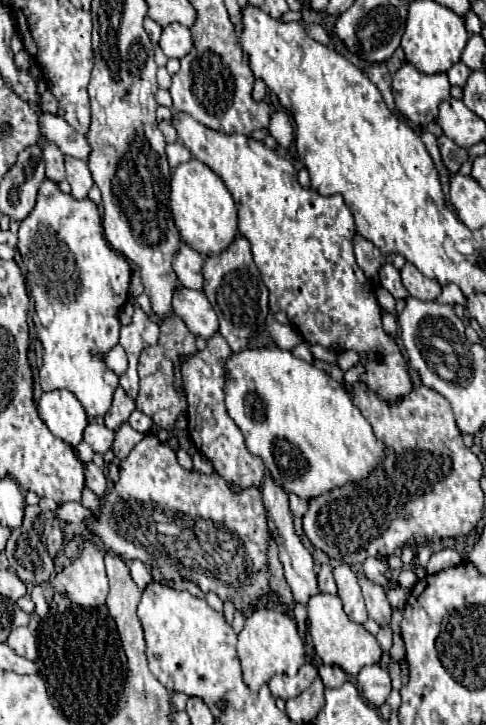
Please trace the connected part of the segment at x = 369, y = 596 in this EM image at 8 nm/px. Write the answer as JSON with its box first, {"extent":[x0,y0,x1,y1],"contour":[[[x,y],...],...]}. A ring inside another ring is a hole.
{"extent":[356,572,390,626],"contour":[[[356,572],[358,580],[360,580],[360,588],[362,594],[366,598],[366,608],[368,608],[368,616],[372,620],[376,620],[380,626],[390,624],[390,604],[386,600],[386,592],[382,590],[382,586],[370,582],[362,572]]]}

